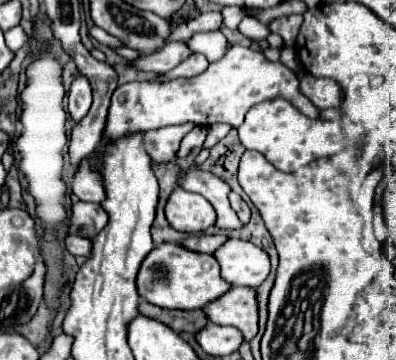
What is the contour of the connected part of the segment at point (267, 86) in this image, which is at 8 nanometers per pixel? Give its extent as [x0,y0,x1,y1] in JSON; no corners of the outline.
[101,46,319,144]

